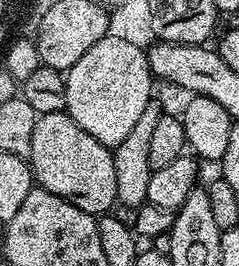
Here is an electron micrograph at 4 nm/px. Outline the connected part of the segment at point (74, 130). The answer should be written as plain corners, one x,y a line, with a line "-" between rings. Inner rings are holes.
64,110
37,117
27,161
31,165
32,176
39,189
50,192
54,196
62,196
62,200
74,204
74,208
82,208
82,212
93,216
104,216
111,211
108,210
111,206
117,205
112,150
98,140
94,140
94,136
90,136
90,132
78,128
78,124
74,124
74,120

